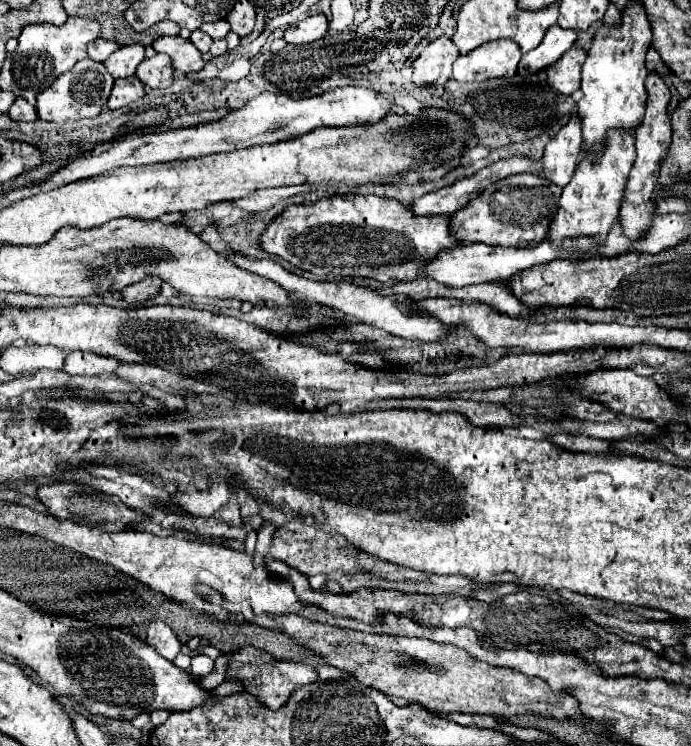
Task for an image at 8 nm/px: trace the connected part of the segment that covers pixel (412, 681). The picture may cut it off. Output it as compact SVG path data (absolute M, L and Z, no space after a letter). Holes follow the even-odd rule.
M199 585L199 594L209 603L219 605L231 613L243 615L249 623L259 623L269 629L279 629L283 633L289 633L305 647L313 649L317 655L321 655L329 665L347 669L353 675L357 675L357 681L385 693L385 695L397 695L405 697L411 703L419 703L431 711L443 711L443 713L479 713L479 715L495 715L495 717L513 717L519 713L539 713L555 719L573 719L575 723L581 723L577 719L577 703L573 703L571 695L557 695L547 687L543 679L533 679L527 675L521 675L513 669L505 667L493 667L489 663L481 663L477 659L469 659L465 651L457 651L455 647L441 647L441 643L433 643L429 639L419 637L365 637L365 643L359 641L343 641L337 643L337 629L329 627L319 621L311 621L299 615L279 615L269 617L261 615L255 617L249 601L239 603L229 602L220 593L207 585ZM417 663L425 665L437 665L439 671L433 673L429 669L419 669Z

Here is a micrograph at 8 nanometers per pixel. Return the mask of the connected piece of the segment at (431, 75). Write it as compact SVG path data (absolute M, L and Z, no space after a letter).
M447 37L435 39L413 63L413 83L443 85L451 79L451 65L459 57L457 47Z

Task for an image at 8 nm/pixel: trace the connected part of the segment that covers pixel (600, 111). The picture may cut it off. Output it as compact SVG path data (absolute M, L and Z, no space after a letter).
M633 1L621 15L621 23L617 27L599 27L593 39L593 47L583 65L581 73L581 91L583 97L577 103L577 115L581 119L583 129L583 149L599 153L605 147L607 131L621 129L633 131L645 113L645 53L651 43L651 23L641 7L641 3Z

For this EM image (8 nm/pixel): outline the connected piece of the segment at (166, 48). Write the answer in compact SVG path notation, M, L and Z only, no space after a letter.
M159 37L151 45L157 53L167 53L173 59L173 67L181 73L197 73L203 69L205 61L201 57L201 51L191 43L185 41L183 37Z

